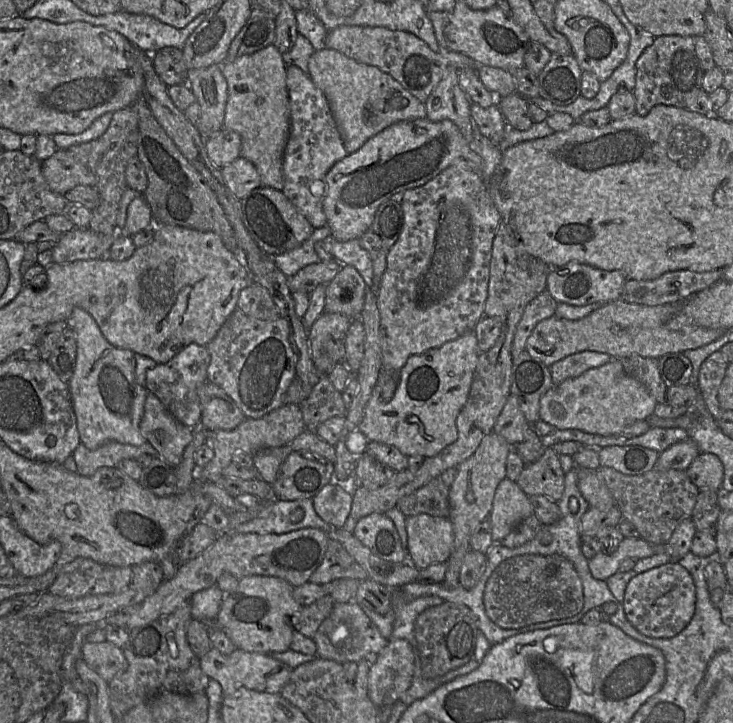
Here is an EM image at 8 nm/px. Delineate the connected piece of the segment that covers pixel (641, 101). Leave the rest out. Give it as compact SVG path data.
M660 36L647 47L636 62L633 89L638 115L646 115L654 106L687 108L702 90L705 71L695 51L695 37Z

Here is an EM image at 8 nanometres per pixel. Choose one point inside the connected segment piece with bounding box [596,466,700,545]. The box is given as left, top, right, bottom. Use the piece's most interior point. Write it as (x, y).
(656, 502)

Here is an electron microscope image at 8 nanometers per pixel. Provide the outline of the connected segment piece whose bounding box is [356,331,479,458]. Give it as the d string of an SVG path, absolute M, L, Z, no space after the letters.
M474 331L449 341L438 348L413 355L409 357L406 364L400 370L398 385L390 401L384 401L381 398L384 386L384 371L381 370L378 383L373 389L362 420L356 429L362 432L370 442L380 442L394 446L408 457L419 455L427 458L438 454L458 438L456 418L467 402L478 357L479 350Z

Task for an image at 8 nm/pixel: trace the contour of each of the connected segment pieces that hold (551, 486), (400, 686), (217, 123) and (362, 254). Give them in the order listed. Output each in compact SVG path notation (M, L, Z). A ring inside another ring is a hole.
M547 447L538 461L525 465L516 483L529 497L544 495L558 502L564 493L565 475L559 455Z
M389 639L368 675L367 695L376 707L397 702L411 685L414 655L405 639Z
M221 65L188 70L187 85L200 105L200 117L195 127L206 139L223 129L228 92Z
M330 235L320 241L320 247L342 265L354 267L363 277L367 287L371 287L373 279L372 260L369 253L360 246L358 239L340 242Z

